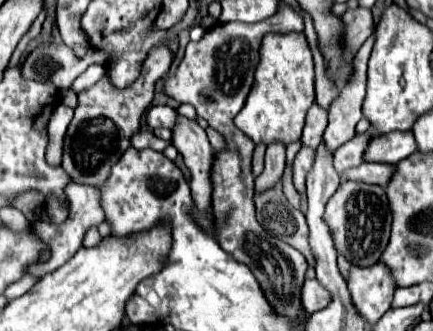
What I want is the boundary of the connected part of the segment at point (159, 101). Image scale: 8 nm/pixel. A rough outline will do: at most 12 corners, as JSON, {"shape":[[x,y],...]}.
{"shape":[[165,79],[155,85],[155,94],[150,107],[168,105],[175,110],[180,103],[163,92]]}

